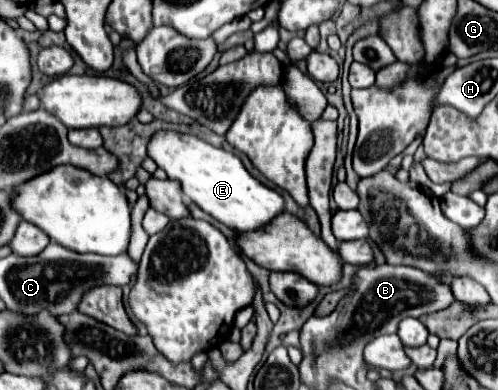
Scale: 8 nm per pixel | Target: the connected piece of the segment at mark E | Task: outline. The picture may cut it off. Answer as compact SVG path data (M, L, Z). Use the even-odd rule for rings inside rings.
M158 131L150 139L148 157L152 157L156 165L168 173L168 179L182 183L182 191L190 201L238 233L258 231L286 211L284 197L252 177L238 155L214 147L194 135Z

